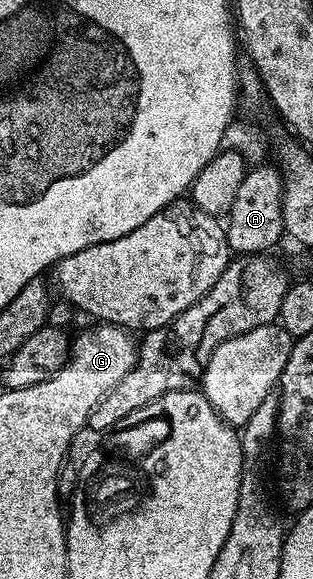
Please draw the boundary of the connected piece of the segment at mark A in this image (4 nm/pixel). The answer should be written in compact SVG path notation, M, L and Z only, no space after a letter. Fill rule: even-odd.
M257 163L248 170L235 195L235 203L227 215L225 234L229 240L230 250L237 255L265 255L285 233L283 223L283 187L284 180L276 164Z

